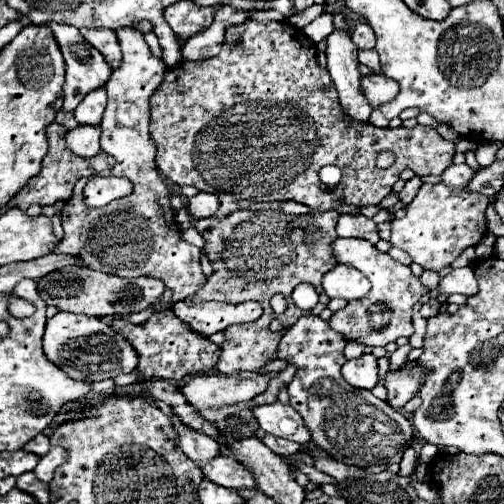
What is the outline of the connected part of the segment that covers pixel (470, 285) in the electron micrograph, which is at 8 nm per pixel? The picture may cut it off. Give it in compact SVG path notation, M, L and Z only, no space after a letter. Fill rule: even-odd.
M471 266L451 270L451 274L441 278L439 288L441 288L441 294L453 294L453 292L457 292L457 294L463 294L463 296L475 296L479 292L477 278L475 278Z

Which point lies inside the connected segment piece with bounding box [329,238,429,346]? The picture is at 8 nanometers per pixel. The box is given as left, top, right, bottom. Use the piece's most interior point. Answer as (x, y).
(385, 314)

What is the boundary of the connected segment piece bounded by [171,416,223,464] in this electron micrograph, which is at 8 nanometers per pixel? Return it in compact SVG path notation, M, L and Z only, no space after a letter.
M173 416L171 420L175 424L175 430L179 432L179 446L195 464L205 464L207 460L213 460L215 456L223 454L219 442L211 440L209 436L203 436L201 432L191 432L191 428L183 426L177 416Z

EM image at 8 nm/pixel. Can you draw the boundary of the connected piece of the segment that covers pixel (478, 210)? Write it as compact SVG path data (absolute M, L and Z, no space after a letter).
M423 184L413 204L407 206L407 214L403 218L395 218L391 222L391 244L405 250L413 262L421 264L425 270L443 270L451 266L451 262L469 246L475 246L487 234L487 210L489 198L479 192L469 192L467 188L449 188L445 184Z

